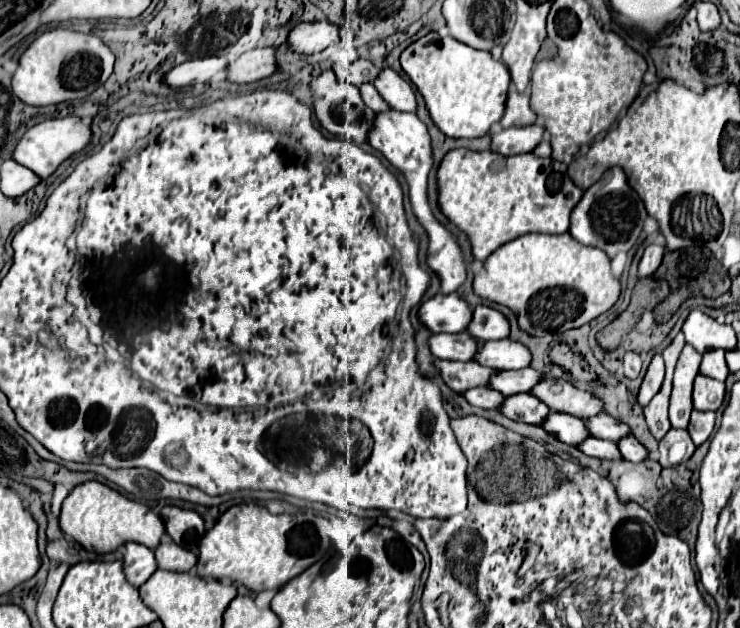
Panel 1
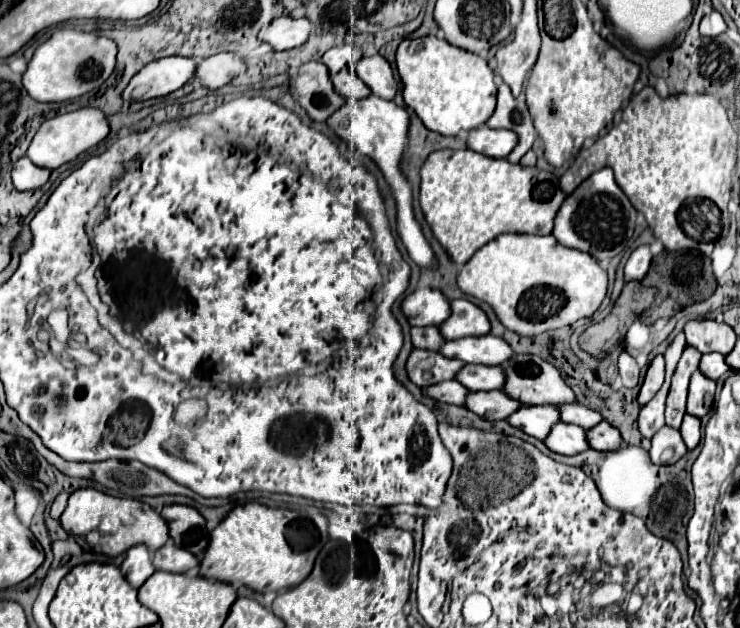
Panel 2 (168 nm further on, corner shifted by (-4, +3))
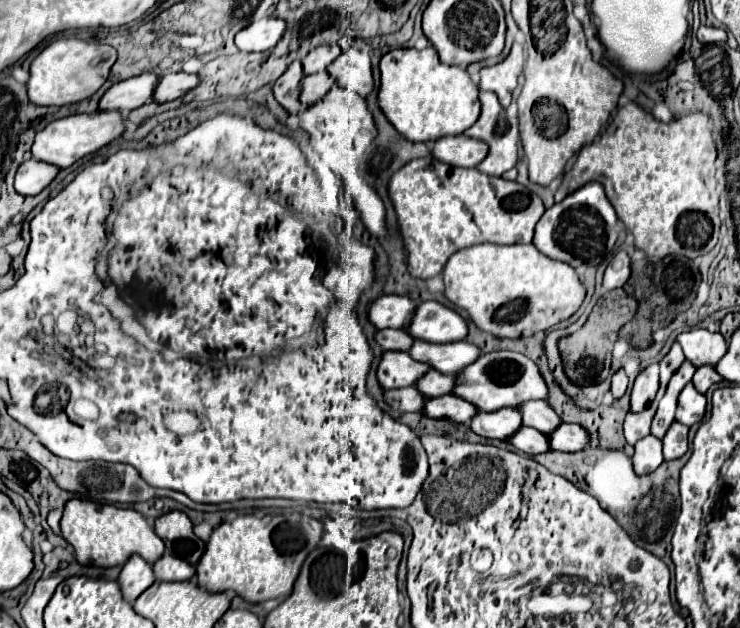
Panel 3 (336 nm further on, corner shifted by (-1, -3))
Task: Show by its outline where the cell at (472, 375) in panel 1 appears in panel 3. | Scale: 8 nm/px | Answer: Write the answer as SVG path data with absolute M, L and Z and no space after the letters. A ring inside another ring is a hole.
M384 352L378 366L378 380L386 390L406 388L414 386L430 370L432 368L428 364L410 360L408 352Z

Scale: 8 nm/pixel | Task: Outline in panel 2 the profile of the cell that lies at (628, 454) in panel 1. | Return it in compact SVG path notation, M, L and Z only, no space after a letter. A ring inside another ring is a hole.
M605 420L589 428L585 436L589 448L593 450L615 450L617 446L621 446L621 434L617 434L617 430L613 430L613 426Z

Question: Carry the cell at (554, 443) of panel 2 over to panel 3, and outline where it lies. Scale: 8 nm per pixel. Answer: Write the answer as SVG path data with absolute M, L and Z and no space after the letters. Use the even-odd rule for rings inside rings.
M520 428L508 442L514 446L514 448L518 448L518 450L522 450L522 452L526 452L526 454L530 454L530 456L536 456L536 454L542 454L542 452L550 452L552 448L550 448L550 440L546 440L546 436L548 434L544 434L544 432L538 432L536 428Z

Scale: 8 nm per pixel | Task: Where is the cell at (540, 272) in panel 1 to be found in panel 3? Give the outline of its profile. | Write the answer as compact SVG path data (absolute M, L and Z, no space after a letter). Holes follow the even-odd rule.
M480 244L450 256L444 268L446 298L464 308L476 326L498 338L526 338L568 320L584 302L586 286L566 262L542 256L534 244Z

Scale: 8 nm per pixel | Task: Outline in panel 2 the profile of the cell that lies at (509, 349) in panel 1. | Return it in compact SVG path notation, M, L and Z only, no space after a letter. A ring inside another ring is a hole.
M485 334L485 336L469 336L469 338L457 338L447 340L441 344L439 354L445 354L447 358L457 358L467 364L483 364L483 366L499 366L513 354L511 346L497 336Z

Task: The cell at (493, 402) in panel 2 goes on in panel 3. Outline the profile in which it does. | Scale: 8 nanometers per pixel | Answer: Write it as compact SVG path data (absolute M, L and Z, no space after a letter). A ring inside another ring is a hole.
M446 394L430 398L424 406L424 414L430 418L448 418L458 424L468 424L470 416L478 414L478 408L474 408L474 404L466 404L466 400L458 400L454 394Z

